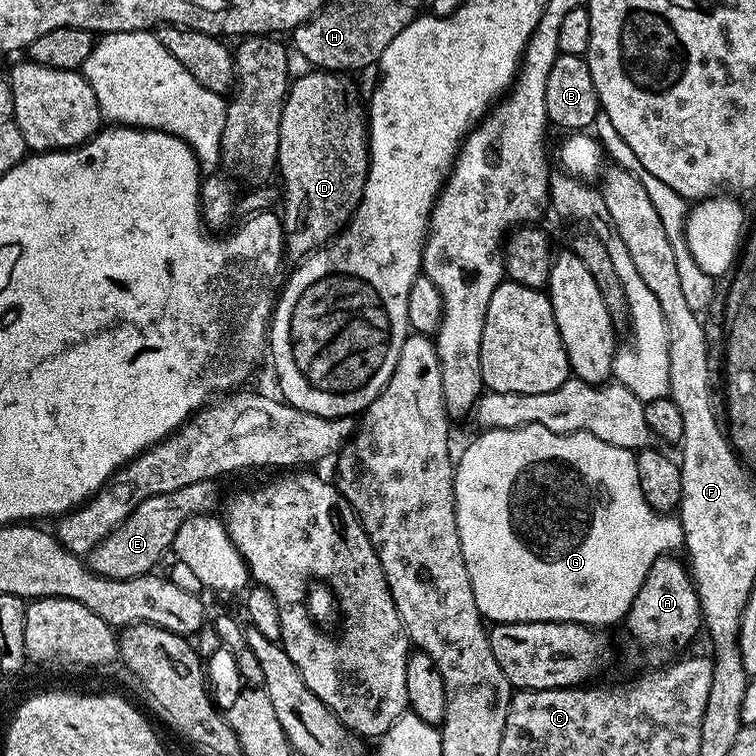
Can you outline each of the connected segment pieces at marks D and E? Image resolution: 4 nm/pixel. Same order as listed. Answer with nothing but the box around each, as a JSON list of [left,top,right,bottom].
[[276,70,368,262],[88,480,222,580]]

